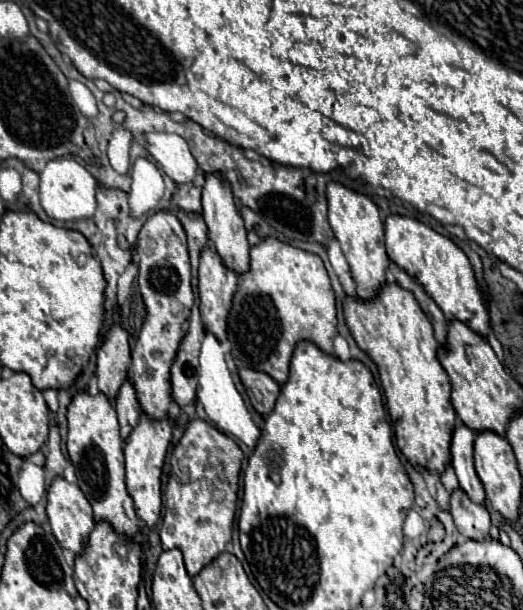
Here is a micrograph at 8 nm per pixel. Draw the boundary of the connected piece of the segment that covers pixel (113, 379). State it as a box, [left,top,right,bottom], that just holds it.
[98,326,130,400]

